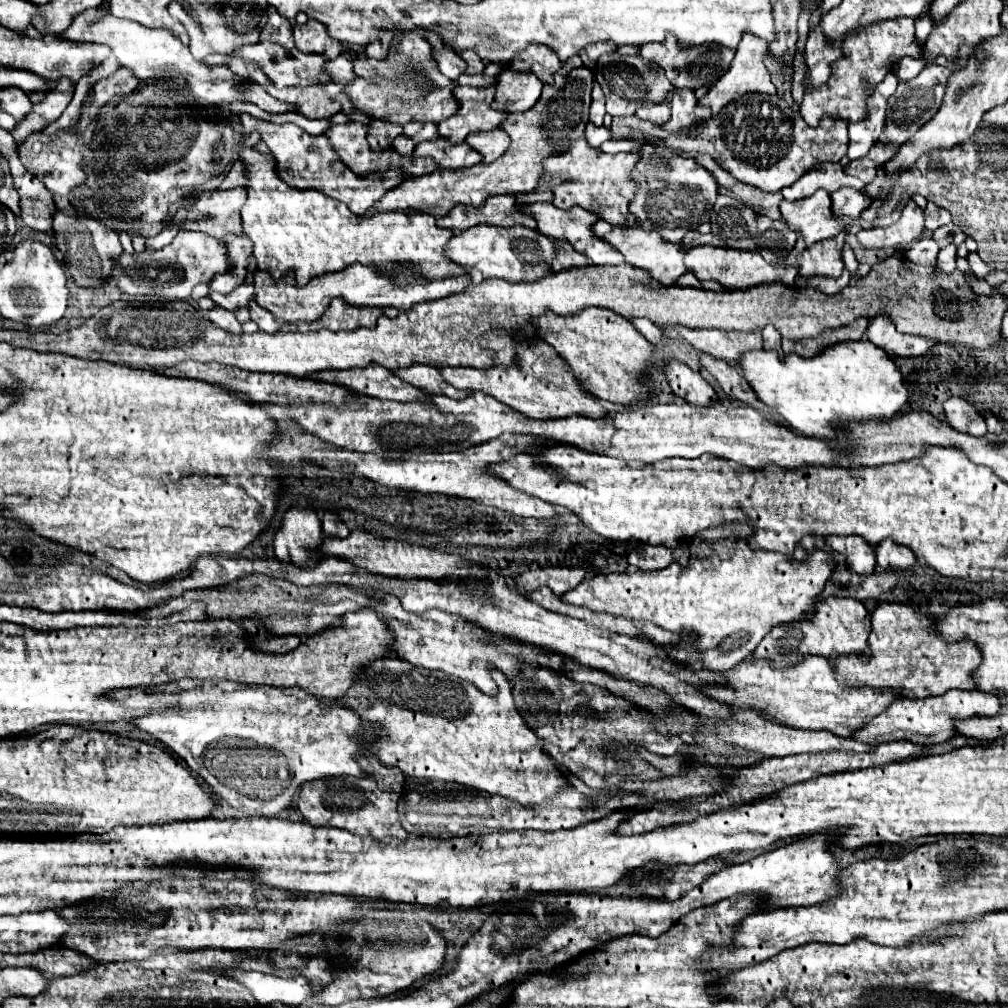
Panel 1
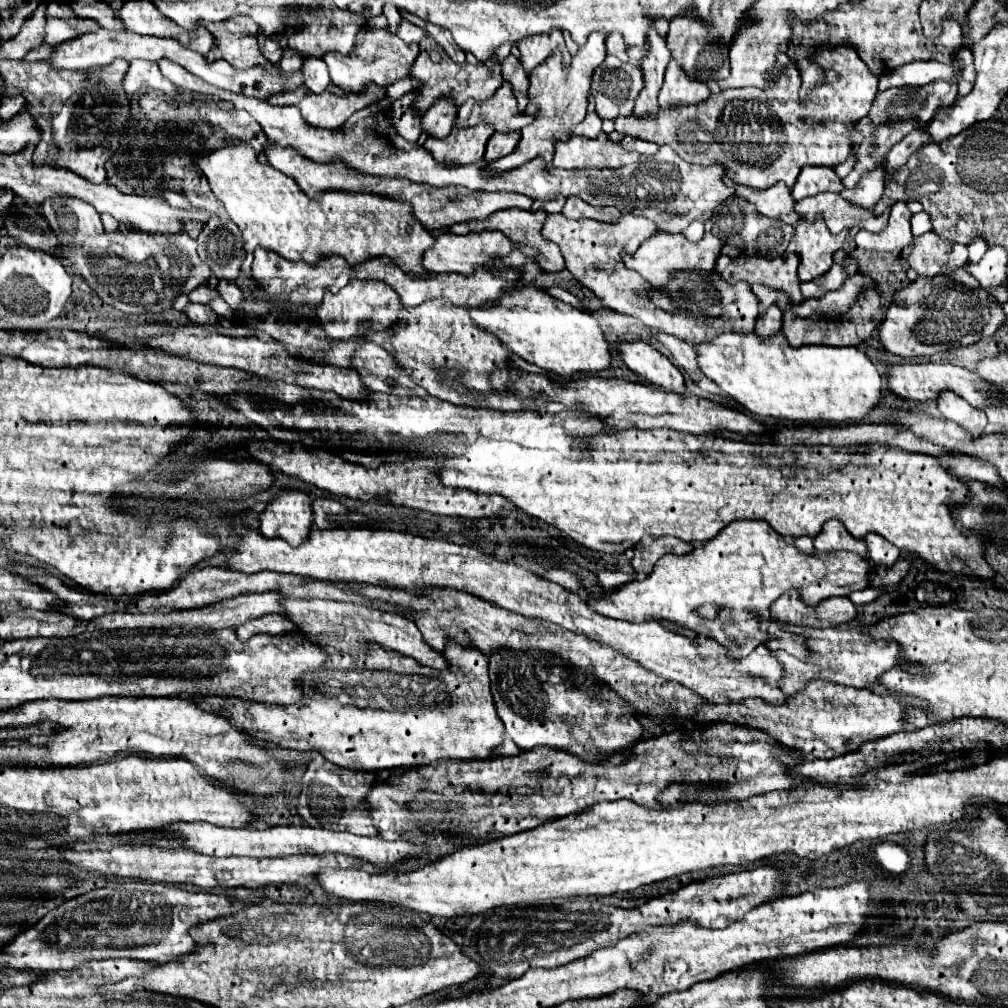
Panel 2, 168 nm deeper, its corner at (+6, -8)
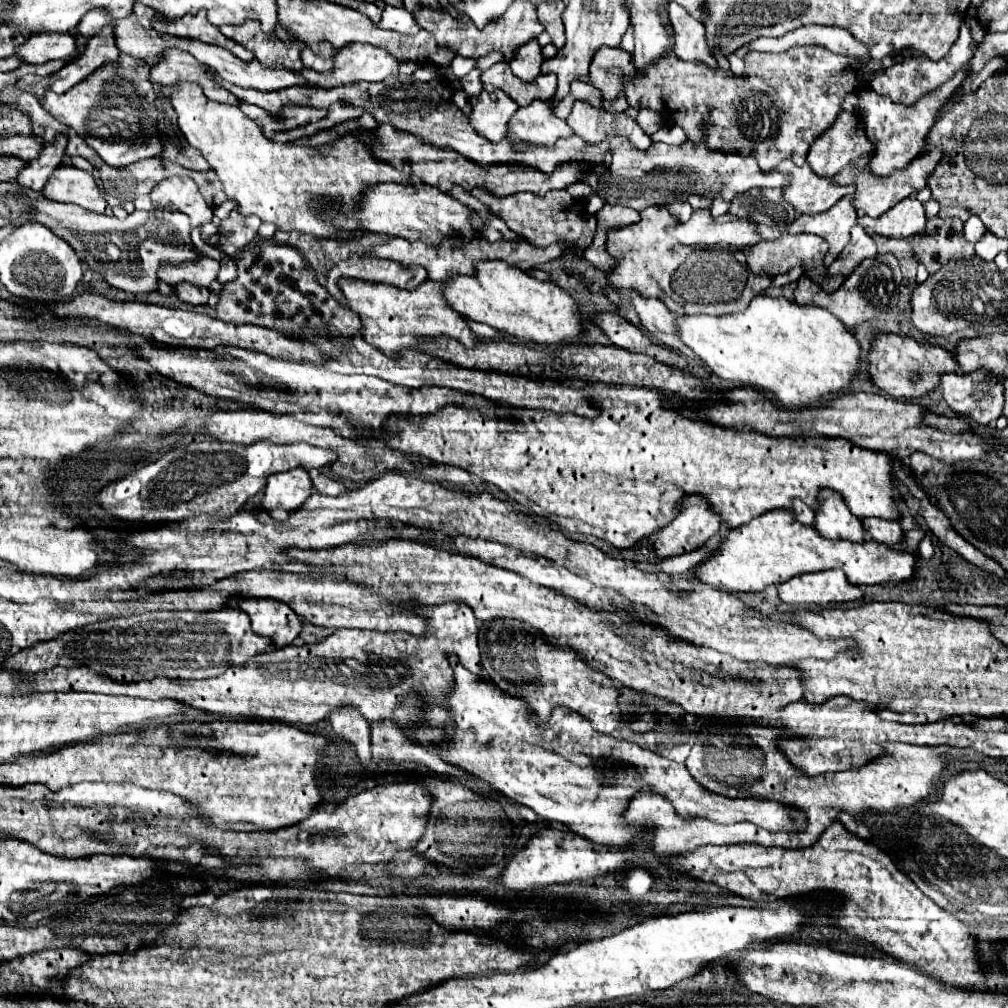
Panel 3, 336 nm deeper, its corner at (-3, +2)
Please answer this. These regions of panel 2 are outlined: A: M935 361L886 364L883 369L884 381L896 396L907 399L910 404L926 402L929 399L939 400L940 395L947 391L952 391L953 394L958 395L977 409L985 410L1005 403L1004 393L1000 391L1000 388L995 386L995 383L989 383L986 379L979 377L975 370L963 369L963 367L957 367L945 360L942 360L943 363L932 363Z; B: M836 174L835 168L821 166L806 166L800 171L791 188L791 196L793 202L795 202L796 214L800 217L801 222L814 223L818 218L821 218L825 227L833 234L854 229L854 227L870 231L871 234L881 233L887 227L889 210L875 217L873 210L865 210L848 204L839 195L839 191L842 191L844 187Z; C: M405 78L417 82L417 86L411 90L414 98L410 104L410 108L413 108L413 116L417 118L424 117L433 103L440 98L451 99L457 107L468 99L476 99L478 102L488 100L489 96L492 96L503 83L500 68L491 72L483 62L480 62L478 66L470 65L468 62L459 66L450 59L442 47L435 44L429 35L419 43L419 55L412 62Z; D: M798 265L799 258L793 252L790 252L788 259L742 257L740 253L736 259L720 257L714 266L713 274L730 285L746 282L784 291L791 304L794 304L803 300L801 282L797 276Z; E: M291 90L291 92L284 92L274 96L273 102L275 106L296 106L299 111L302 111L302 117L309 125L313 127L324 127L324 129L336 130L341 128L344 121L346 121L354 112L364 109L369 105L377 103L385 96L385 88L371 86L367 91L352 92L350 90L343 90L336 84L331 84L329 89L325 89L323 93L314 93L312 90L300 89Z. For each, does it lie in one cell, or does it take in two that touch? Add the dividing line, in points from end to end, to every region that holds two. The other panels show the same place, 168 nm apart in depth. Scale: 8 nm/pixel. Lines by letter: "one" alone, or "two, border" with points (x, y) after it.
A: one
B: two, border (838, 194), (826, 191), (804, 197), (795, 202)
C: one
D: one
E: one

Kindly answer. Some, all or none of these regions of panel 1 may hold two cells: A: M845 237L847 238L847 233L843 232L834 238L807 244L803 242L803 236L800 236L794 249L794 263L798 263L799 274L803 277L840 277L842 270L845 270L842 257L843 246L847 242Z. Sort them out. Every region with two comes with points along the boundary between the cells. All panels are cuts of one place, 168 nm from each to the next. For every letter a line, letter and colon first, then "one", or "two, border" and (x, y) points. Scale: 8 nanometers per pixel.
A: one

